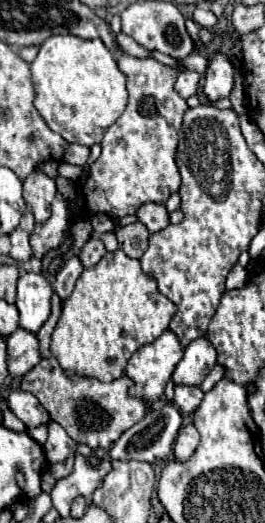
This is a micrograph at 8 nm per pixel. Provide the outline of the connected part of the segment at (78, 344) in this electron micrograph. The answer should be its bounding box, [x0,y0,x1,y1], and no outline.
[51,249,175,381]

